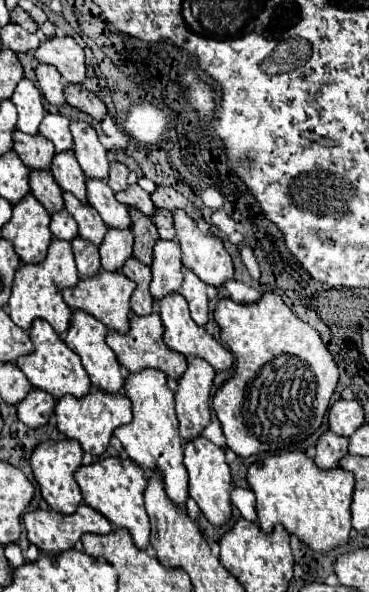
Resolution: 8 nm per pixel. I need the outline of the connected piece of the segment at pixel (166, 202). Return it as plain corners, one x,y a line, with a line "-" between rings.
158,187
154,193
152,193
152,201
158,209
170,209
170,211
176,211
176,209
182,209
186,211
194,221
200,221
202,219
202,213
192,205
192,201
188,201
184,195
180,195
176,189
172,187

